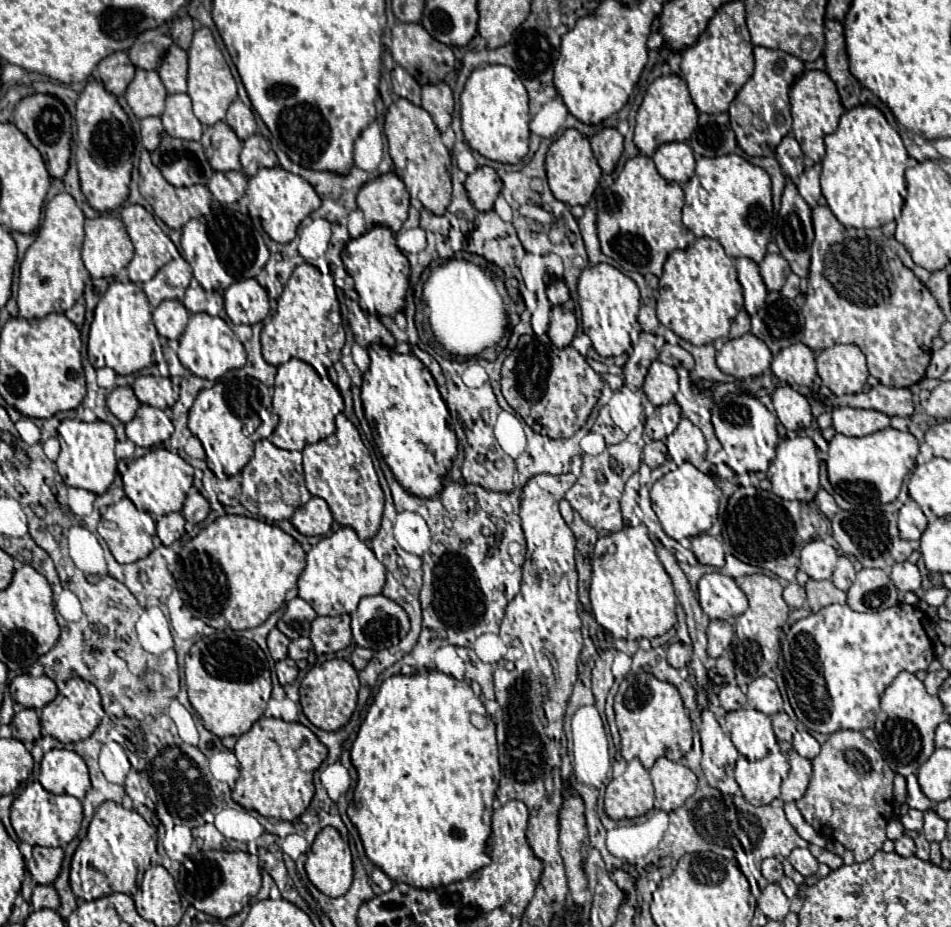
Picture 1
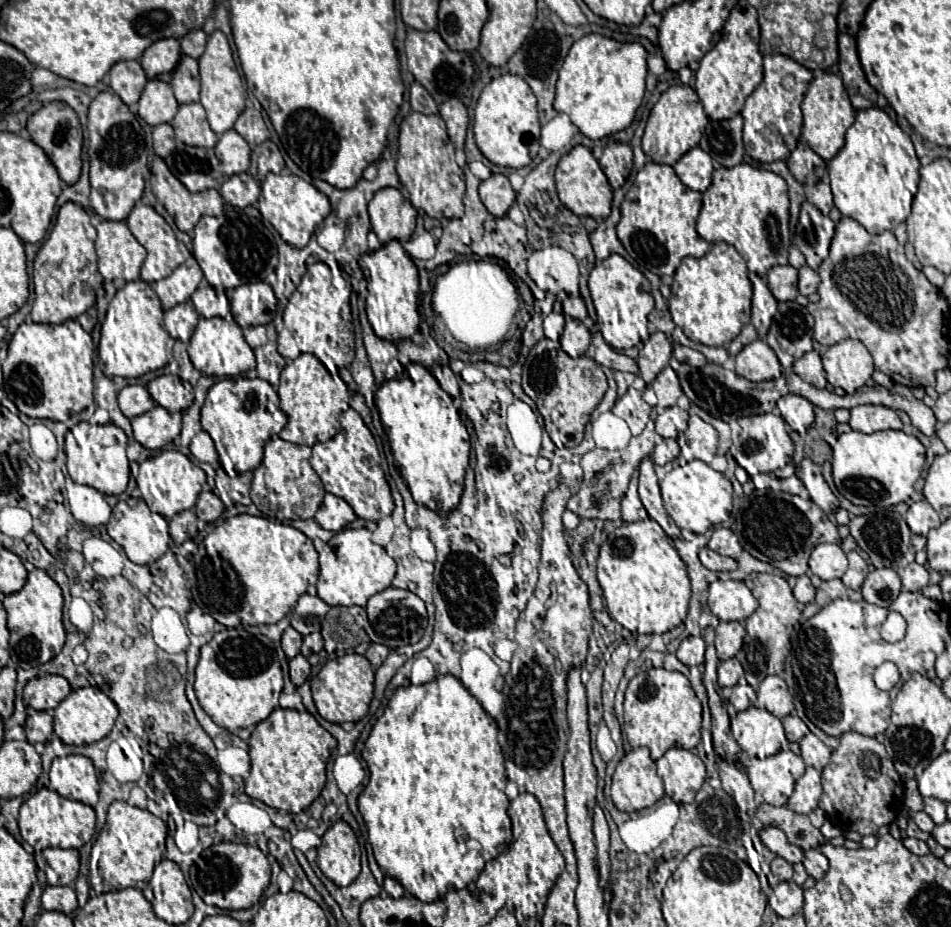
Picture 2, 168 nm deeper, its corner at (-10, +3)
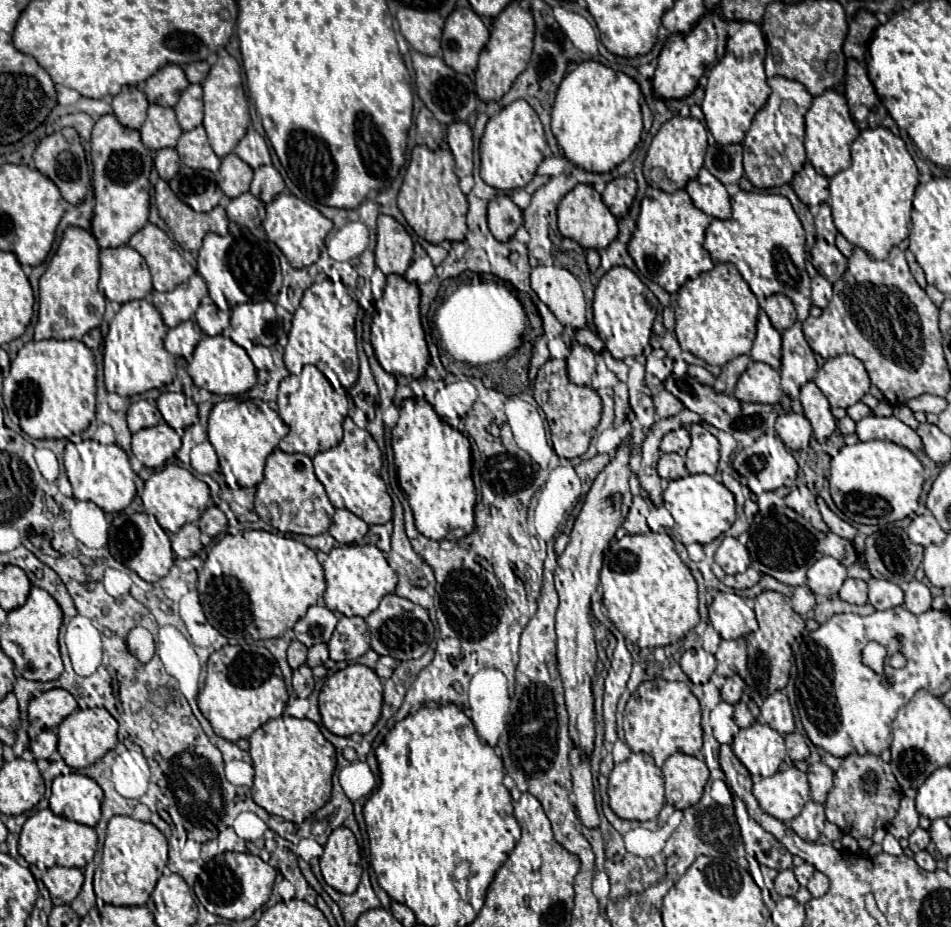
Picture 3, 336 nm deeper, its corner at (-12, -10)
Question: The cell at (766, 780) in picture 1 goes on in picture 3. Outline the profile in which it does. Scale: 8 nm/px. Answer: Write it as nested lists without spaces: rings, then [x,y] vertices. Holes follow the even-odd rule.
[[[794,766],[784,772],[776,772],[770,778],[762,778],[754,784],[752,792],[764,812],[786,824],[800,814],[802,806],[810,798],[806,772],[800,772]]]

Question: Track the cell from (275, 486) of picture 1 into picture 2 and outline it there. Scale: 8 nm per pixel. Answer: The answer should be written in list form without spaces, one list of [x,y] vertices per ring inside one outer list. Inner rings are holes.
[[[278,435],[270,437],[270,441],[264,447],[264,459],[260,467],[254,471],[252,479],[252,491],[250,497],[254,505],[270,519],[278,521],[296,521],[296,519],[312,519],[322,505],[324,499],[324,485],[316,471],[310,467],[310,447],[308,445],[296,445],[282,441]]]

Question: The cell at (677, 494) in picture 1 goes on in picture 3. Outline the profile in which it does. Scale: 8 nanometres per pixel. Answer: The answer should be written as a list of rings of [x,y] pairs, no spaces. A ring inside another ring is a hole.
[[[696,474],[696,476],[686,476],[678,480],[670,480],[668,488],[664,490],[664,506],[672,514],[676,526],[674,532],[680,536],[682,544],[688,546],[692,542],[698,544],[708,544],[734,524],[734,496],[732,492],[716,482],[708,474]]]

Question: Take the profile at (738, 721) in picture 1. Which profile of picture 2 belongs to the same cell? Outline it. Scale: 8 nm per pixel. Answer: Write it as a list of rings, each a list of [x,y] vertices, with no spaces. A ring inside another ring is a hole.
[[[750,707],[738,713],[731,719],[730,729],[736,743],[744,753],[748,753],[748,757],[764,759],[788,749],[782,721],[766,709]]]

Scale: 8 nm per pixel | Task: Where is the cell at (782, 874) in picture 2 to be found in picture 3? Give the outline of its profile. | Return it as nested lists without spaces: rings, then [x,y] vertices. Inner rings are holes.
[[[784,870],[784,872],[778,872],[776,880],[774,880],[774,886],[776,886],[776,892],[780,896],[796,896],[800,886],[794,878],[794,872],[792,870]]]

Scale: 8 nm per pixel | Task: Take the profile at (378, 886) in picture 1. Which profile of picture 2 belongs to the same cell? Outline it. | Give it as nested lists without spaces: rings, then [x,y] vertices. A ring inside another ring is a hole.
[[[386,877],[386,879],[384,879],[384,891],[386,891],[390,897],[394,897],[394,899],[400,899],[400,897],[404,895],[404,887],[402,887],[398,881],[394,881],[392,877]]]

